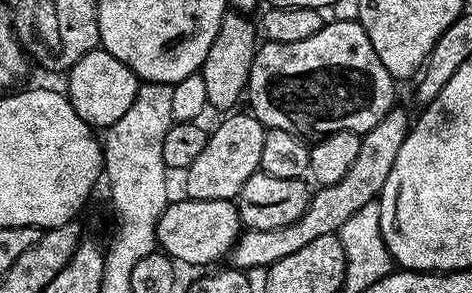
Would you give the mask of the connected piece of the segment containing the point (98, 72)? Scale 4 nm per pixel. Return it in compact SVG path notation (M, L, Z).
M97 49L86 53L76 64L68 68L66 72L68 78L68 88L66 94L68 100L74 105L74 113L82 117L94 129L107 129L134 105L136 91L141 85L141 80L137 79L136 74L118 57L114 57L109 51Z

